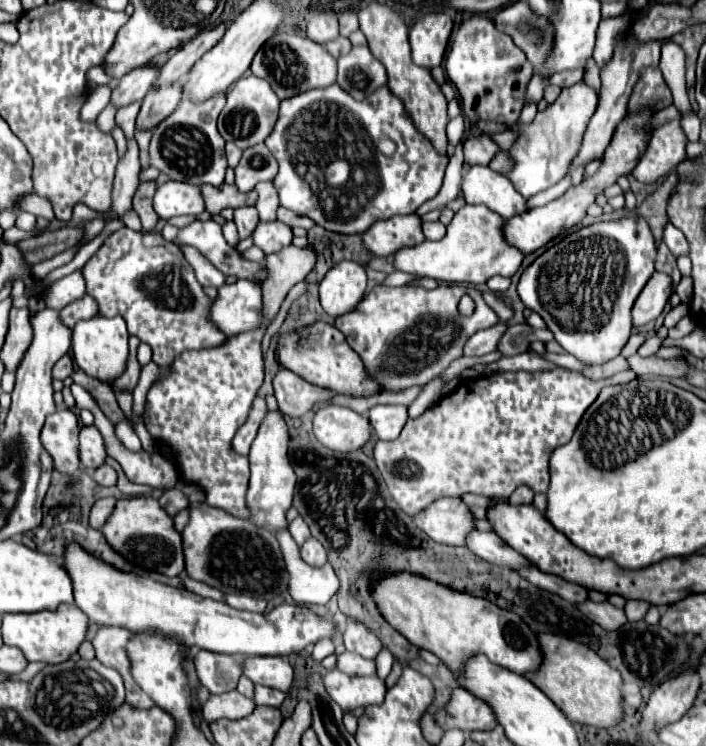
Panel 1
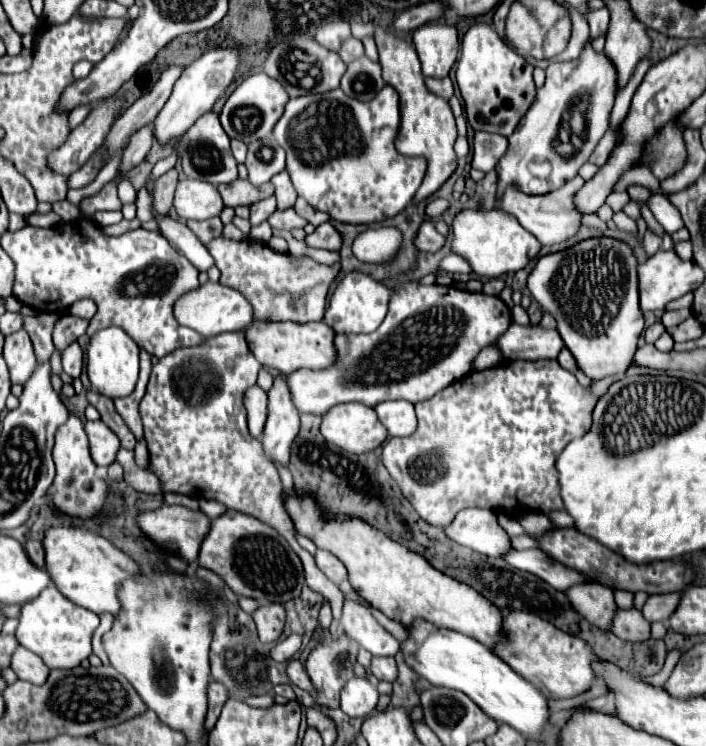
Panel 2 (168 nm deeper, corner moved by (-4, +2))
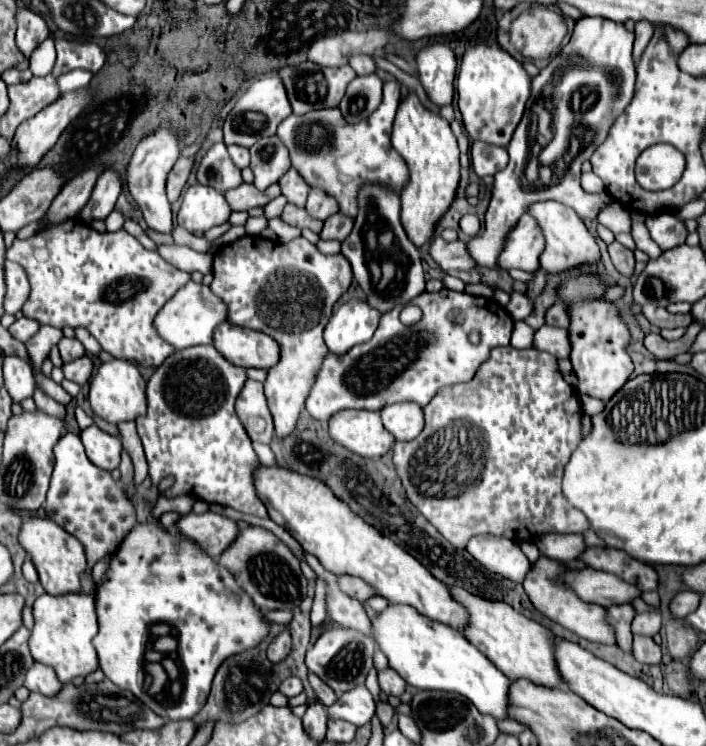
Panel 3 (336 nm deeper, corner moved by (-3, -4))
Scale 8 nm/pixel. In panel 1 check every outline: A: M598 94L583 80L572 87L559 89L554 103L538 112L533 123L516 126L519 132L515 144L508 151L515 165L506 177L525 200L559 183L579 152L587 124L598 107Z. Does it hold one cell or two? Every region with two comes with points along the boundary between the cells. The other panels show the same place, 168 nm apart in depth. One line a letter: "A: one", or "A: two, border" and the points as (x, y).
A: one

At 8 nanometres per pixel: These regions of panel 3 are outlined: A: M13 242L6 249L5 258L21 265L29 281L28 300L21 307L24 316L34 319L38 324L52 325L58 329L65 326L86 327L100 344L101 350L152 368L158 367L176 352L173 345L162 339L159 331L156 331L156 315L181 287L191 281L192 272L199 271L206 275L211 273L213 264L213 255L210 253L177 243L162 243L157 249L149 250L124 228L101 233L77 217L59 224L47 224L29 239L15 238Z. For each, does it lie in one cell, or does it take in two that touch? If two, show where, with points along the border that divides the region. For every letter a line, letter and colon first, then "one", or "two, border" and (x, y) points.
A: two, border (154, 250), (170, 263), (190, 273)

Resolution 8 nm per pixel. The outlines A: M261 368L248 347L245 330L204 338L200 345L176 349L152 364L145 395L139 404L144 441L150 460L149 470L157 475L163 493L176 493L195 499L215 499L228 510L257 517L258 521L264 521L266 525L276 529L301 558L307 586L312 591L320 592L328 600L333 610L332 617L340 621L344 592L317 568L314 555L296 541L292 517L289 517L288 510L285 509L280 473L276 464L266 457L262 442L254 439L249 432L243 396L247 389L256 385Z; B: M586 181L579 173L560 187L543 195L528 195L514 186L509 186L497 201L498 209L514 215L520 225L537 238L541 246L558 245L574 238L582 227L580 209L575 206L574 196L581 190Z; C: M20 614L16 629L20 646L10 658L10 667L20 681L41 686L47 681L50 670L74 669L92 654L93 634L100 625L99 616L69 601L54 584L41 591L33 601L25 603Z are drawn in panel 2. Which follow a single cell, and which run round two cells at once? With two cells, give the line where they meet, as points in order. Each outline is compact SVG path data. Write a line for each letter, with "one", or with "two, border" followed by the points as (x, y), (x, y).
A: one
B: one
C: two, border (20, 646), (25, 646), (34, 652), (49, 670)

